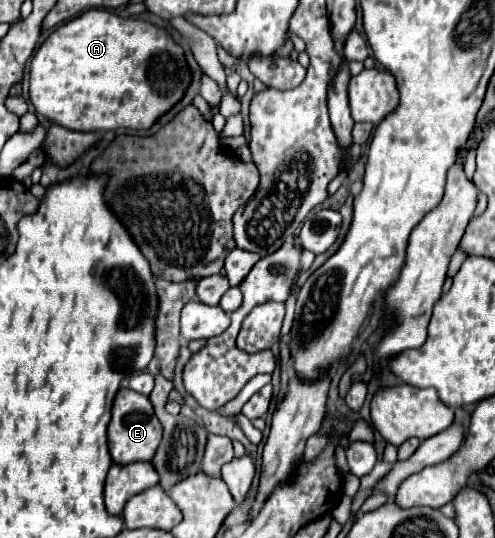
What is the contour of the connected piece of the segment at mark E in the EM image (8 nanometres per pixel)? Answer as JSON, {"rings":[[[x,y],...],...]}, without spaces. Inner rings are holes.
{"rings":[[[121,387],[113,399],[111,421],[107,425],[107,447],[113,463],[127,465],[135,461],[151,461],[151,455],[155,455],[155,447],[159,445],[161,433],[163,433],[163,427],[155,419],[149,397],[139,395],[127,387]]]}

